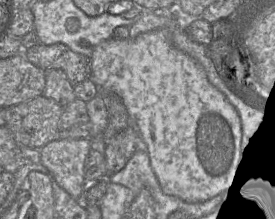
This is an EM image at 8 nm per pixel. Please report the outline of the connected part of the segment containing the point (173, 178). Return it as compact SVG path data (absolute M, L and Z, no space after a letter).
M153 30L131 39L110 38L99 43L90 57L89 78L97 89L116 93L144 141L151 167L163 193L197 203L223 198L241 177L241 119L226 96L208 80L205 70L169 41L168 30Z

